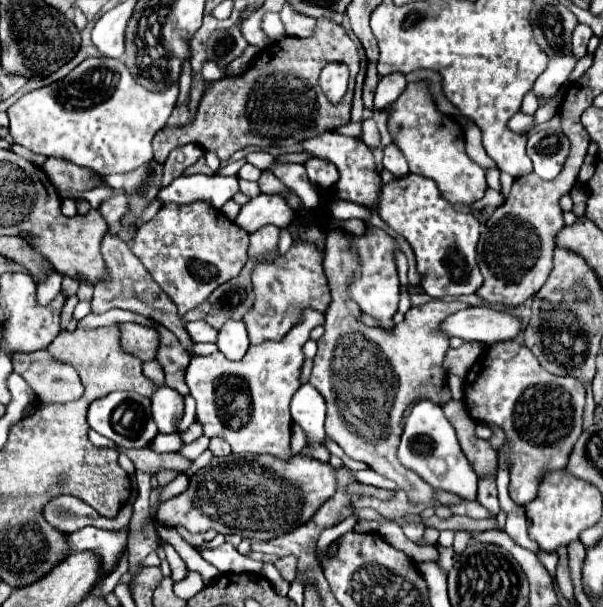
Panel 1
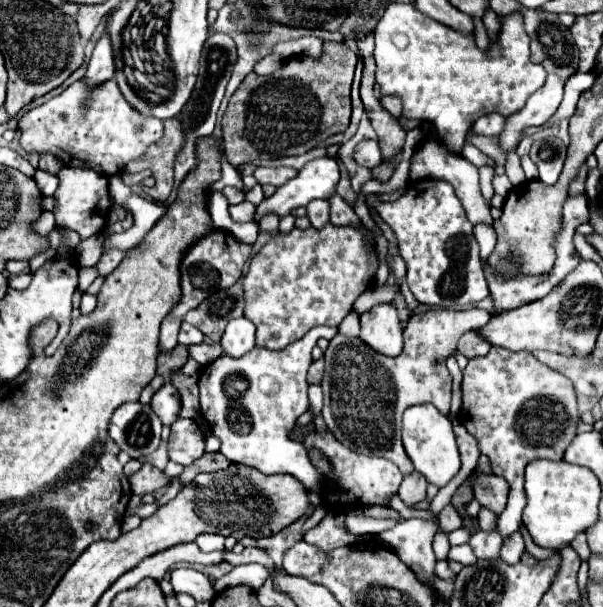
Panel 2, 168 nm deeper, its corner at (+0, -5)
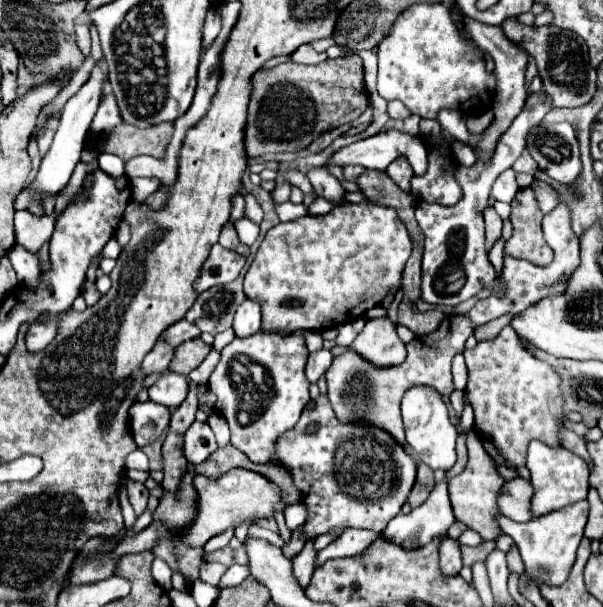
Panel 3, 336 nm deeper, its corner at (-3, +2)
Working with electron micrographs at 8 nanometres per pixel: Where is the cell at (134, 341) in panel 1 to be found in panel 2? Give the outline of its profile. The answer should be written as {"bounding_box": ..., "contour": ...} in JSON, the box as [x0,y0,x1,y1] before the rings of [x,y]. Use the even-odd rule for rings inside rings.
{"bounding_box":[158,345,188,375],"contour":[[[176,345],[172,351],[160,351],[158,353],[158,375],[168,375],[170,371],[176,371],[178,367],[184,367],[188,359],[188,351],[184,345]]]}

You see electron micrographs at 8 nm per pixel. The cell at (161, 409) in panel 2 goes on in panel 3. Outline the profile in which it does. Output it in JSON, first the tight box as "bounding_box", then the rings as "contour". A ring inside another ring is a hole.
{"bounding_box":[149,372,187,408],"contour":[[[175,372],[161,374],[149,388],[149,400],[163,404],[167,408],[177,408],[187,396],[187,378]]]}

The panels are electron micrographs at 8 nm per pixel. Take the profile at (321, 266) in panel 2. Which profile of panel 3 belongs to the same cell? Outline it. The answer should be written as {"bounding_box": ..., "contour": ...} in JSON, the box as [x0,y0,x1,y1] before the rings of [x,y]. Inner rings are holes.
{"bounding_box":[245,198,411,332],"contour":[[[367,198],[359,204],[343,204],[325,216],[303,216],[271,228],[245,276],[245,294],[261,304],[261,328],[267,332],[337,328],[361,318],[369,308],[379,306],[389,294],[401,288],[401,274],[411,248],[411,236],[391,208],[383,208]]]}

